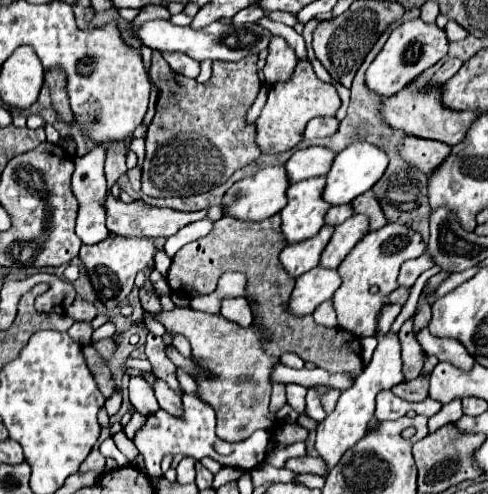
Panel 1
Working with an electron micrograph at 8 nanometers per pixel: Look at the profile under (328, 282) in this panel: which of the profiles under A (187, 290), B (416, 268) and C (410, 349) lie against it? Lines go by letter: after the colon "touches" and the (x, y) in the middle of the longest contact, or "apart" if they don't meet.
A: touches (288, 302)
B: apart
C: apart

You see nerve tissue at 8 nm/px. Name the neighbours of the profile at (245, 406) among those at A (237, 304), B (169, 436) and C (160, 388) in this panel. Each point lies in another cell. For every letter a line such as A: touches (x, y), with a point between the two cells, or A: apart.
A: touches (233, 321)
B: touches (215, 424)
C: apart

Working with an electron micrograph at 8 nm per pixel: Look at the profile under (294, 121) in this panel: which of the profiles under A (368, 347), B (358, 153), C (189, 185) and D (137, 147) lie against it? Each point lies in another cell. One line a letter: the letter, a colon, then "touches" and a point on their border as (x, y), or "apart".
A: apart
B: apart
C: touches (255, 141)
D: apart

